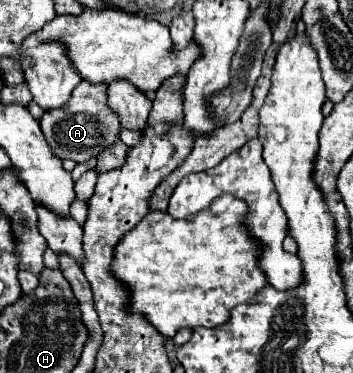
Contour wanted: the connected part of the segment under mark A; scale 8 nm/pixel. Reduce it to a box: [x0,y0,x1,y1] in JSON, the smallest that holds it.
[39,82,121,162]

